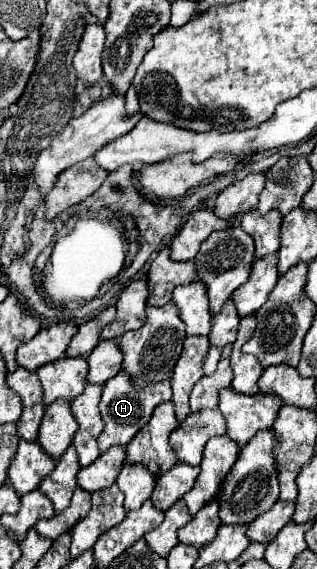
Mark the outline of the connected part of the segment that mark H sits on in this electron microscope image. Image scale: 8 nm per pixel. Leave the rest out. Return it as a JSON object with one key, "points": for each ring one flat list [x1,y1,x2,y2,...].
{"points":[[122,371,116,377,108,379,104,383,104,391,102,391,102,399,100,399,100,415,104,421,104,431,98,437,100,453,108,451,114,445,126,445,148,423,154,407,164,401,170,401,170,399,172,399,170,381,164,381,158,385,148,385,146,389,140,391,140,389,134,389,134,385,130,385,130,379]]}

